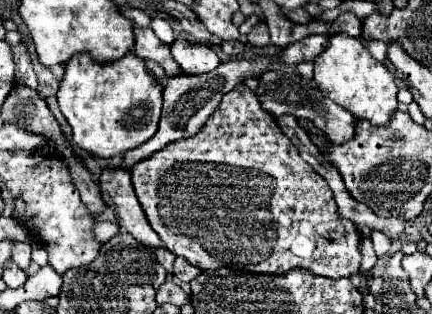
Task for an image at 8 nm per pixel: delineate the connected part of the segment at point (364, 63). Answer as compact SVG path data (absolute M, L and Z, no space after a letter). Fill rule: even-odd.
M344 33L332 35L330 47L314 59L314 81L328 99L332 99L358 119L368 119L374 125L386 123L386 119L390 119L390 115L398 107L398 87L394 75L386 65L382 65L368 53L366 45L358 37L350 37Z

